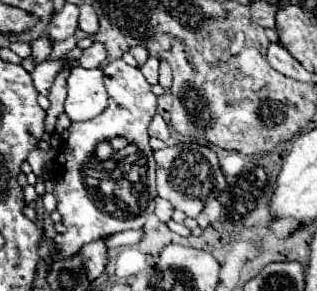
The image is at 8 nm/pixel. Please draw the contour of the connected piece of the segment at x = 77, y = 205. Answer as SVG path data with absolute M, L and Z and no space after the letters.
M123 59L107 63L103 73L105 73L105 87L109 93L109 107L101 115L97 115L89 121L71 123L69 137L65 139L65 143L55 159L55 169L53 169L55 191L53 191L53 195L57 199L57 211L63 217L61 223L65 225L65 233L57 233L53 237L53 243L55 243L55 253L51 253L53 263L59 259L75 257L83 245L93 243L95 239L107 237L111 233L127 231L127 229L141 229L147 221L147 213L149 213L147 209L137 217L119 219L117 215L107 211L107 205L103 205L103 203L99 205L99 199L89 199L89 191L87 191L85 177L83 177L83 167L87 165L87 161L91 159L91 155L95 153L95 149L101 141L109 141L113 137L123 137L129 143L139 147L139 151L147 159L147 163L145 163L147 189L149 189L151 197L155 197L155 159L153 159L153 151L149 147L147 127L149 127L153 115L157 113L155 111L157 95L153 95L153 91L149 91L149 83L143 77L143 73L137 67L129 67Z

